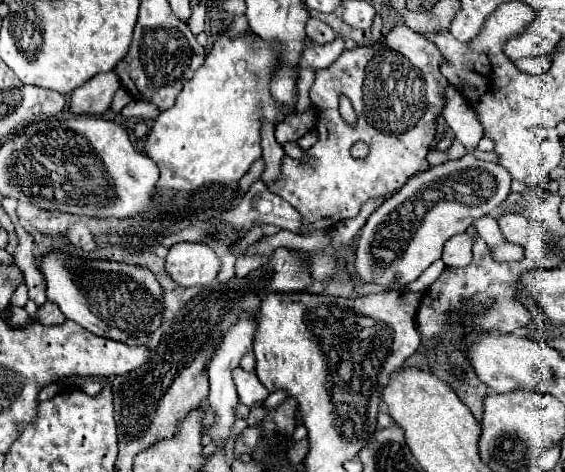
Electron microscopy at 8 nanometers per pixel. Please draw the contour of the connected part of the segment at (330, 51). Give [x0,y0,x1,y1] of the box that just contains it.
[300,36,346,68]

